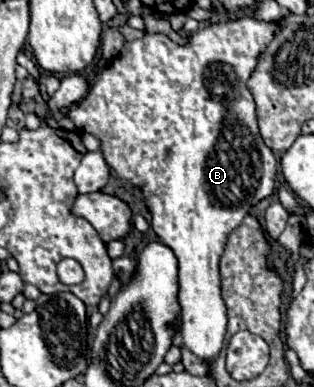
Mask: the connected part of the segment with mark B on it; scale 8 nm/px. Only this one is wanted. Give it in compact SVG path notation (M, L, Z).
M238 18L238 20L228 20L228 22L216 22L210 24L194 34L188 36L188 44L176 44L172 42L168 36L164 34L144 34L144 38L134 40L134 42L126 42L122 46L122 50L118 52L118 56L110 62L108 68L104 68L100 72L100 78L96 80L96 84L90 88L90 92L78 102L74 104L66 116L74 122L74 126L82 132L88 132L96 138L100 138L102 142L102 152L104 158L108 162L108 166L128 184L132 184L134 188L138 188L142 192L142 198L146 202L146 206L150 208L152 214L152 228L158 234L158 238L170 246L178 258L178 280L180 280L180 306L182 306L182 316L180 316L180 332L184 338L184 348L192 350L192 354L196 354L204 364L212 366L214 360L218 358L222 346L224 346L224 336L226 336L226 306L222 300L222 292L220 292L220 272L218 272L218 262L222 256L222 250L226 246L226 236L240 226L240 222L244 220L244 216L252 210L254 204L258 204L262 198L270 196L274 190L274 178L278 172L278 162L272 154L272 150L264 144L260 132L258 132L258 124L256 124L256 106L254 106L254 98L250 94L250 90L246 88L246 82L250 78L250 74L254 72L260 54L266 50L268 42L276 36L276 30L280 28L280 22L262 22L256 18Z

